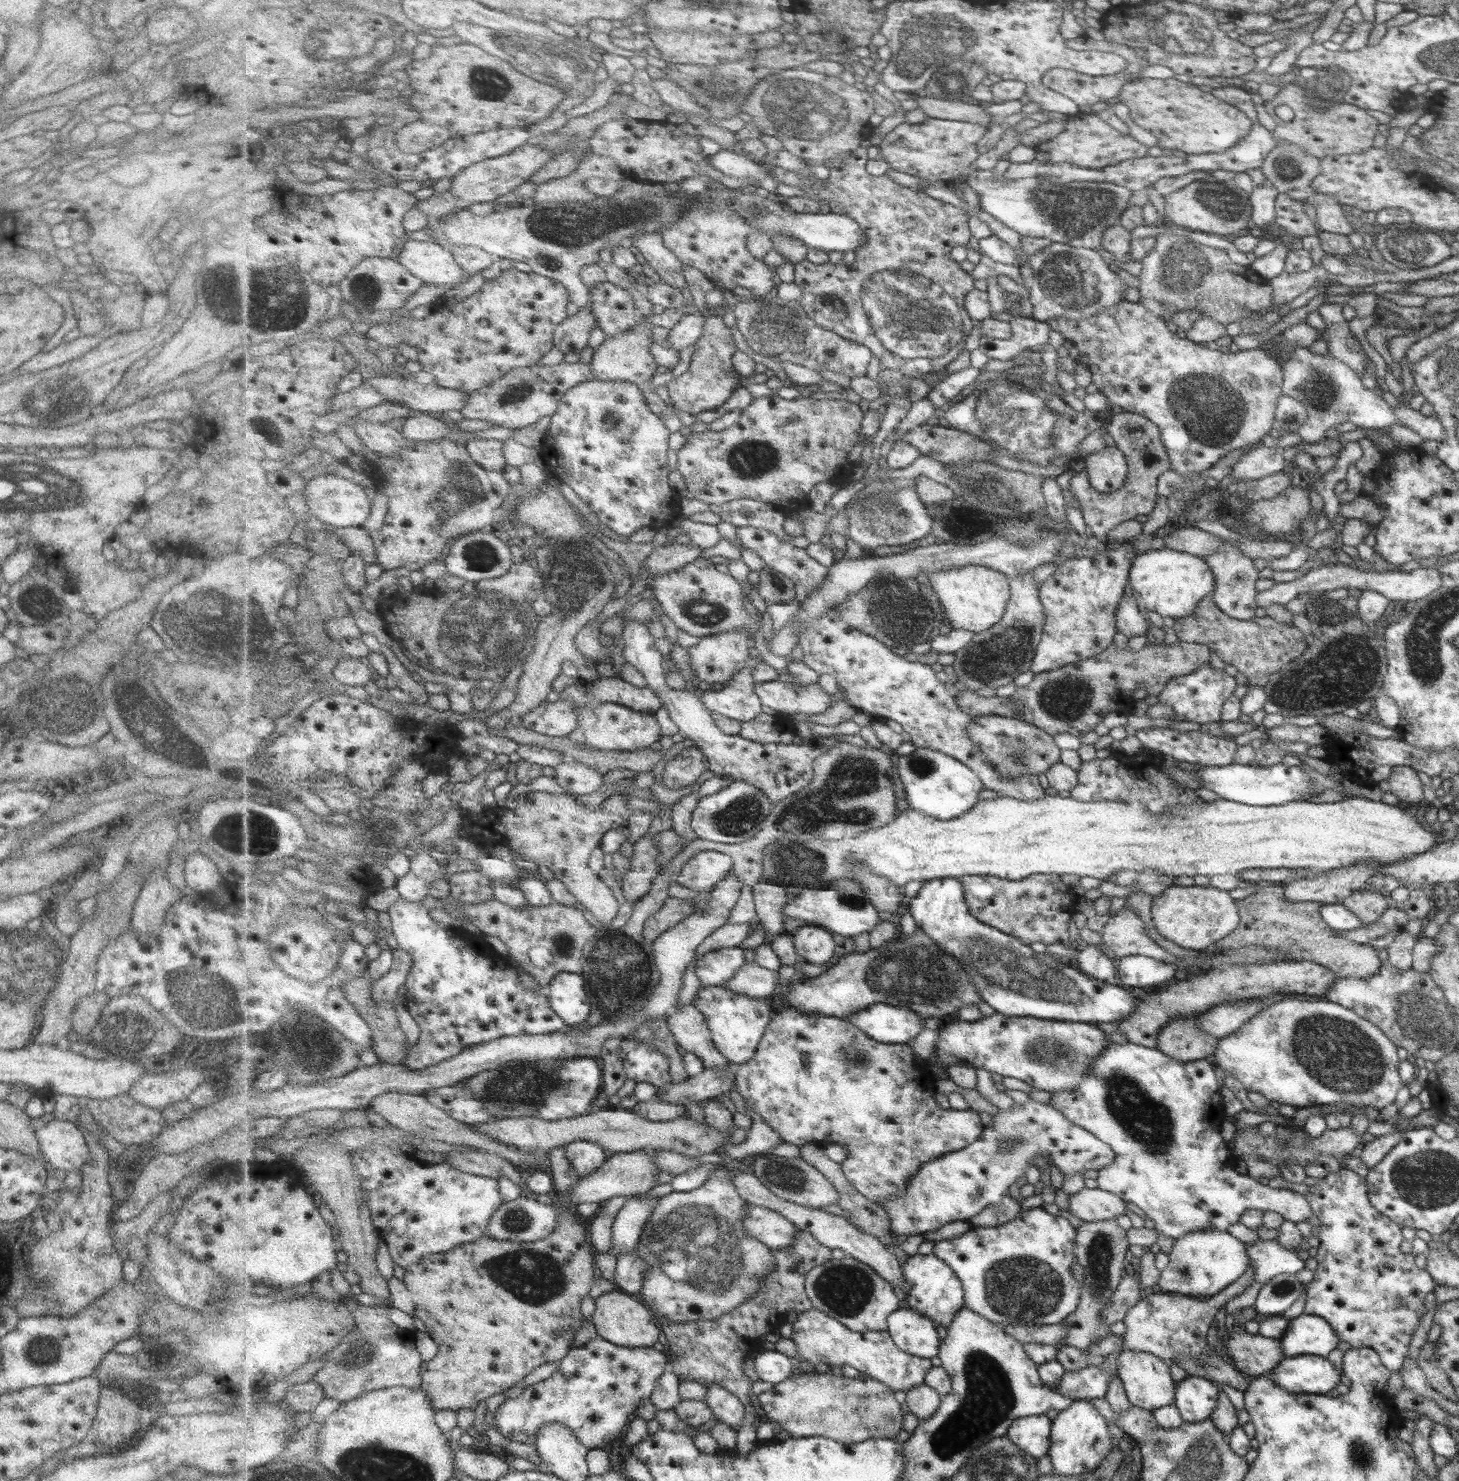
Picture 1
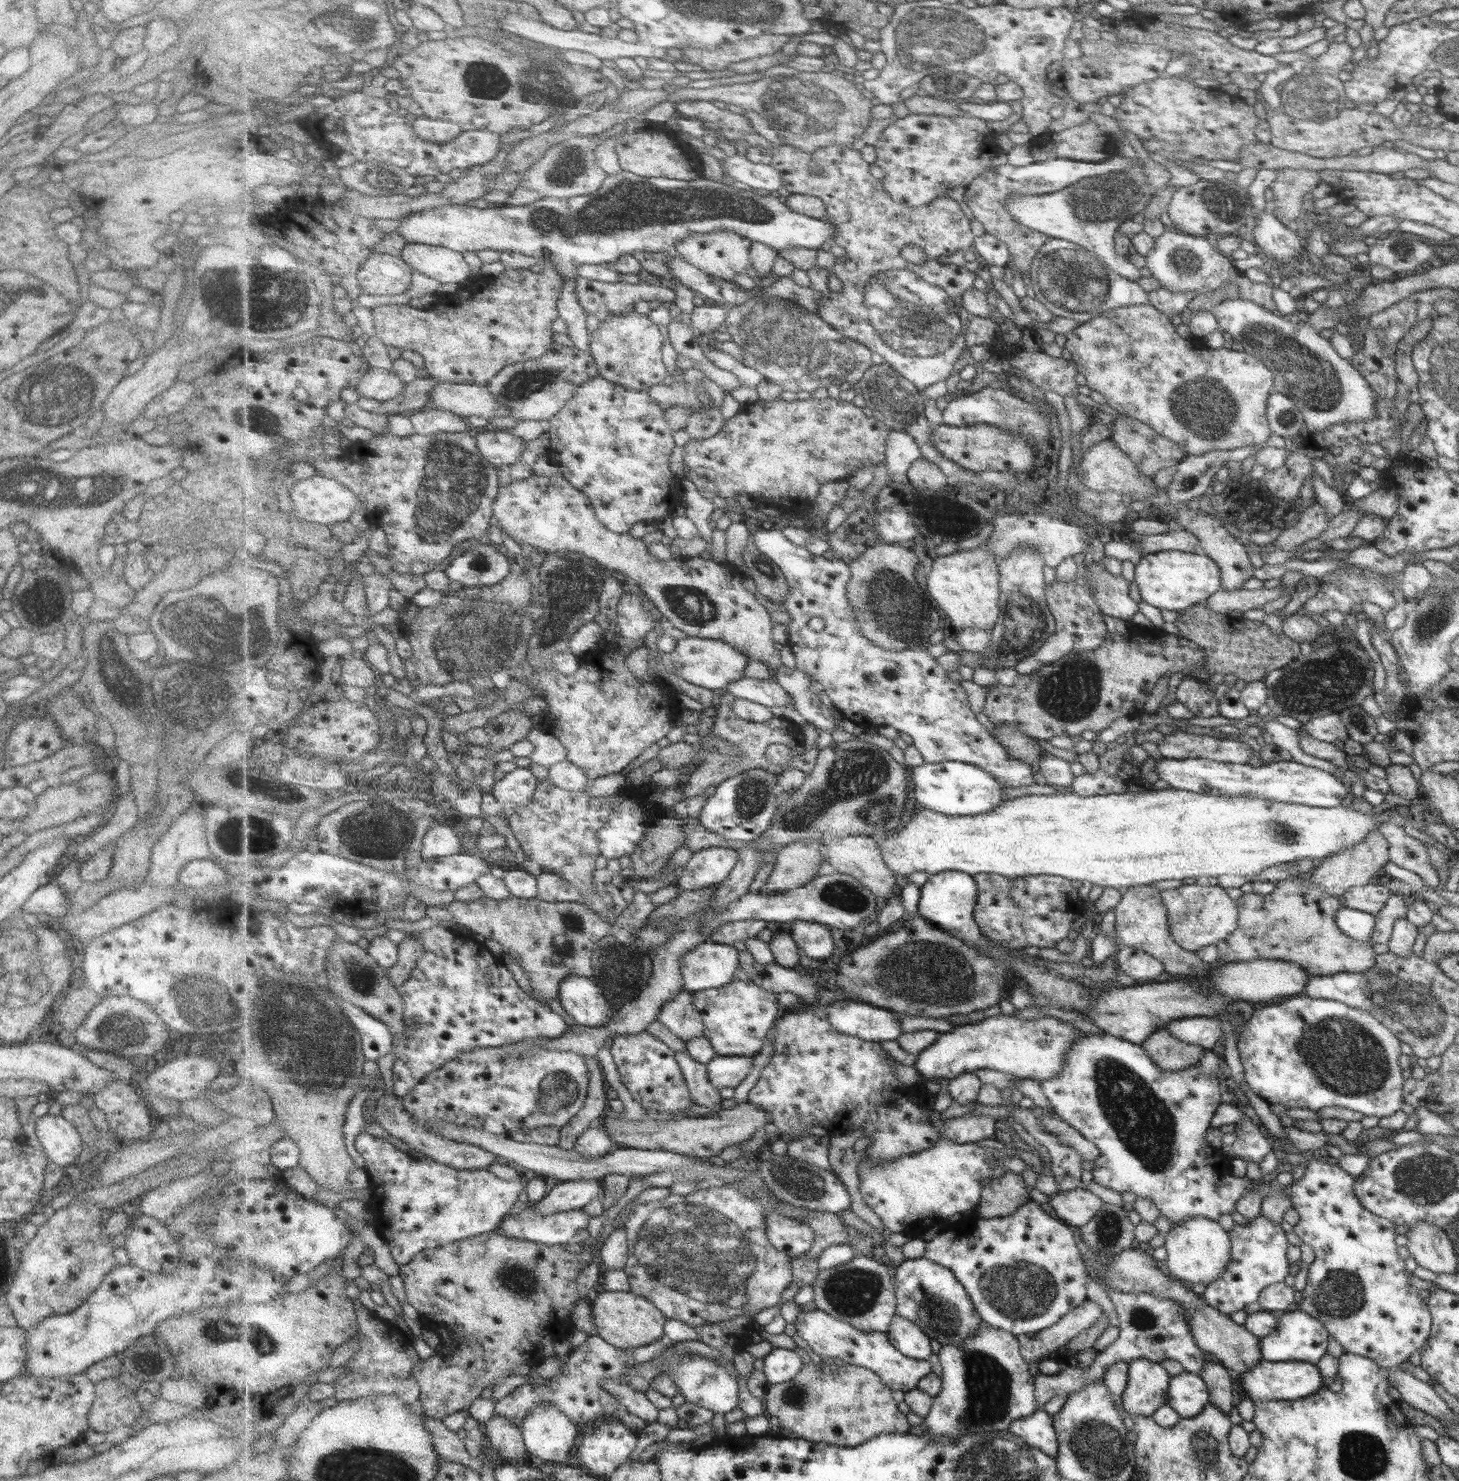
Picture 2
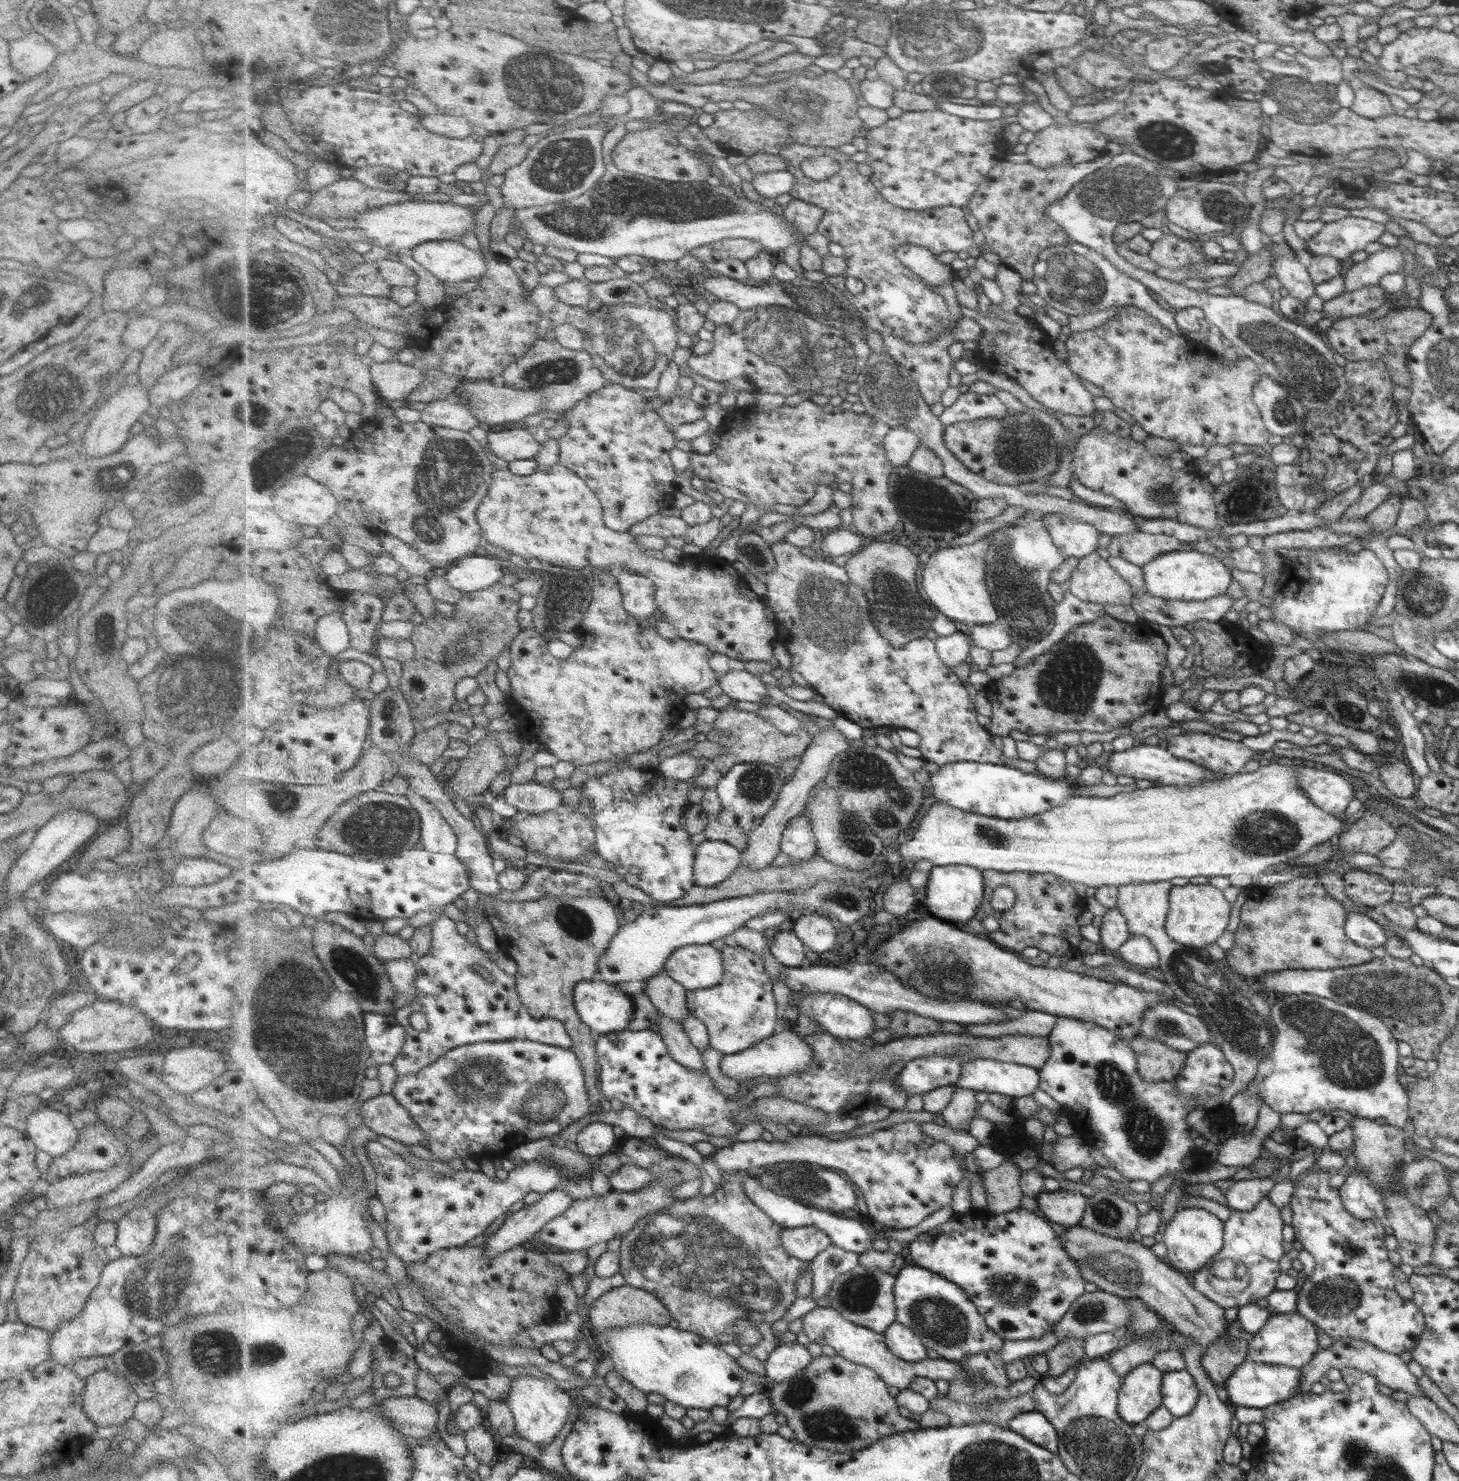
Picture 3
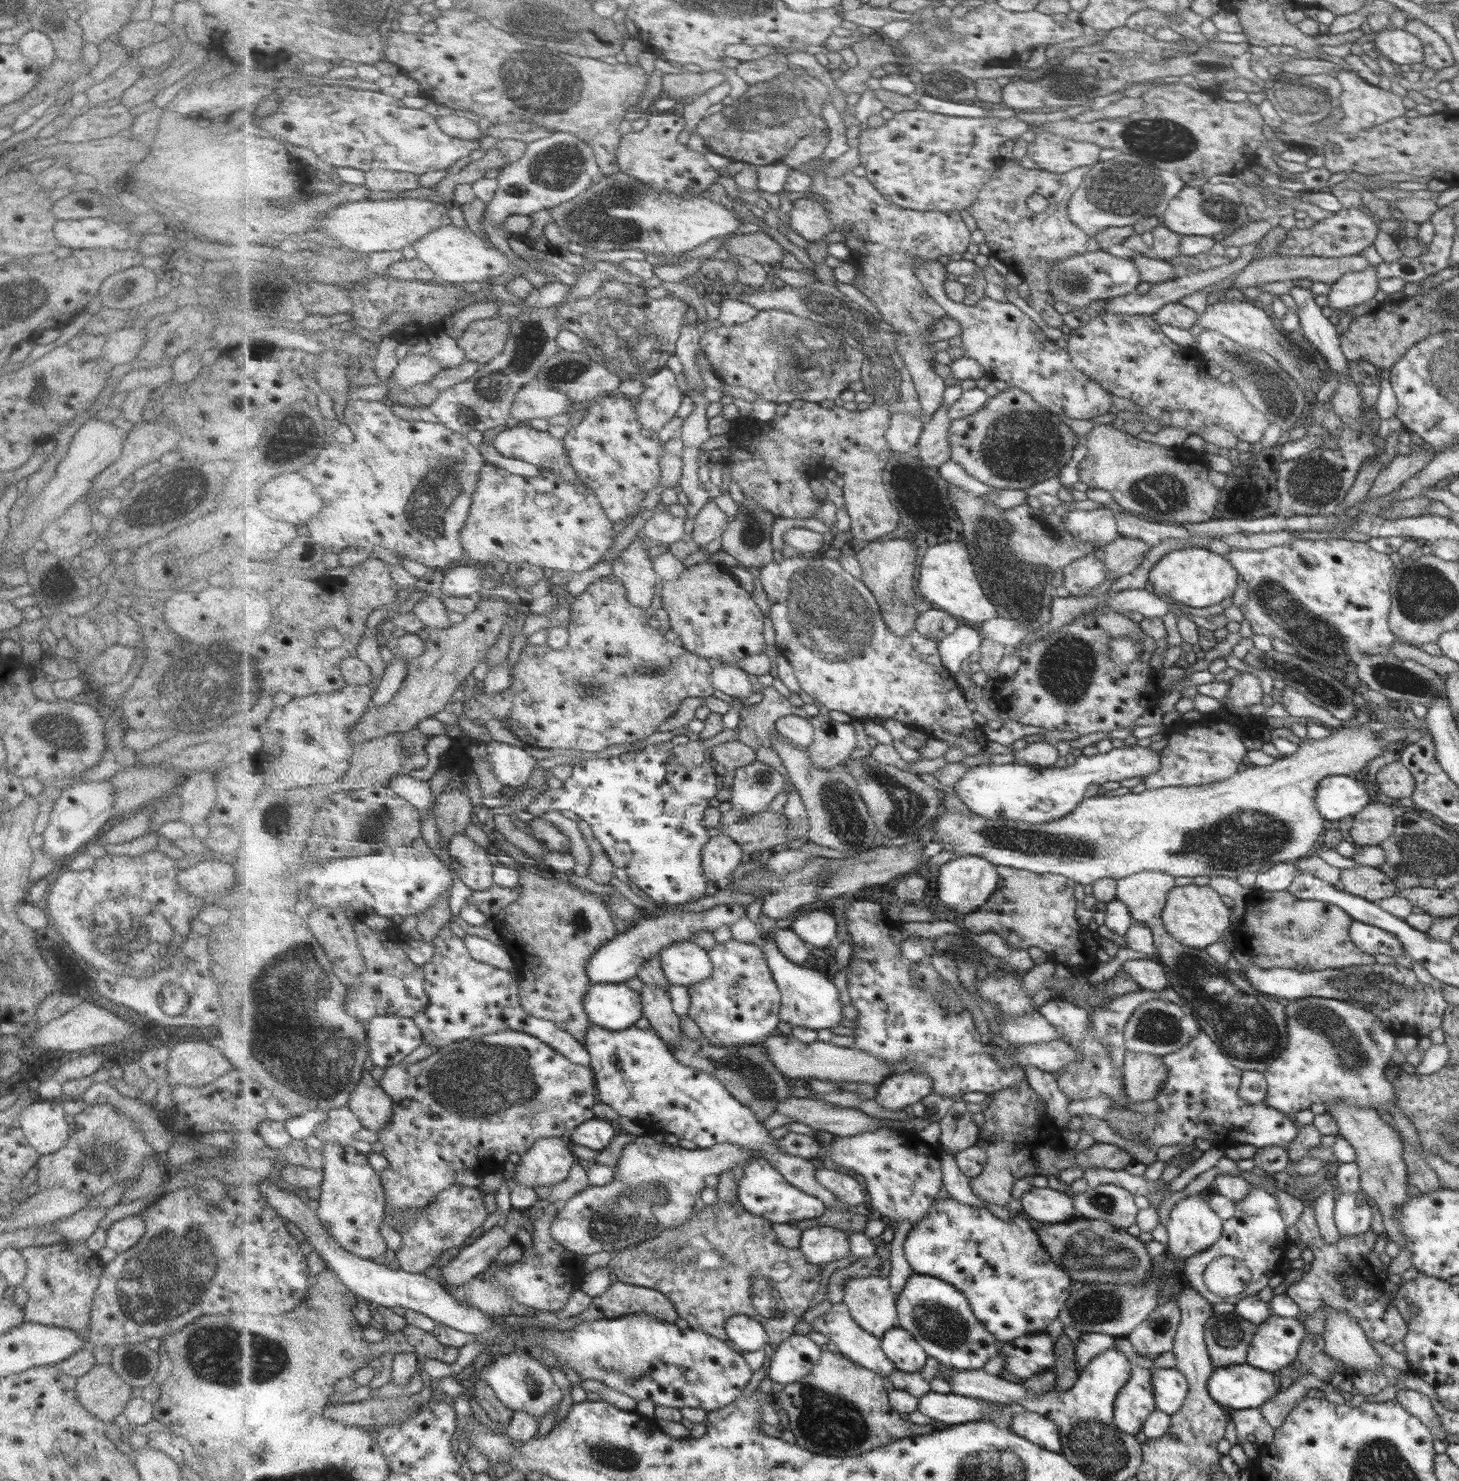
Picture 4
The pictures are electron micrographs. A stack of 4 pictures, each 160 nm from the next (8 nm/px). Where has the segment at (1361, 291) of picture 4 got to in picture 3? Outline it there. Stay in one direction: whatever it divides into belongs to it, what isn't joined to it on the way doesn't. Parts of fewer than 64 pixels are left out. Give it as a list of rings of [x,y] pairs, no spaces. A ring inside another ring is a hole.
[[[1394,246],[1369,254],[1366,260],[1357,262],[1346,272],[1343,292],[1376,286],[1386,274],[1398,273],[1404,264],[1403,253],[1400,246]]]

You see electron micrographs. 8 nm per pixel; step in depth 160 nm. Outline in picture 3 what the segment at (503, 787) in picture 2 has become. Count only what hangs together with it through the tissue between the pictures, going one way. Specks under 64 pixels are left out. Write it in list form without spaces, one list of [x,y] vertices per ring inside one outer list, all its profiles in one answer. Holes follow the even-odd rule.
[[[536,780],[521,785],[511,784],[505,794],[510,805],[526,813],[544,814],[564,805],[564,796],[559,790]]]

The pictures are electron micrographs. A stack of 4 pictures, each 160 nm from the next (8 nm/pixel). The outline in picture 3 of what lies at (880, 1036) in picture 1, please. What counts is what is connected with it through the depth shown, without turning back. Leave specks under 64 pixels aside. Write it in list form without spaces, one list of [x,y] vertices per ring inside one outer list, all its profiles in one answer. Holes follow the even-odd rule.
[[[797,992],[797,994],[799,996],[795,1003],[799,1006],[800,1016],[808,1015],[812,1017],[834,1037],[863,1040],[878,1030],[874,1028],[874,1012],[859,1004],[856,1000],[844,996],[844,994],[832,994],[832,992],[828,992],[828,994],[812,994],[812,996],[802,994],[802,992]]]

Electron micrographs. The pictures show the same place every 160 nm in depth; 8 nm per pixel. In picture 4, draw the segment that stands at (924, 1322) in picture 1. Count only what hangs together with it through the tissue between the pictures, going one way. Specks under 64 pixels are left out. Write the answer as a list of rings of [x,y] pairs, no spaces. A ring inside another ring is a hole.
[[[903,1326],[889,1330],[883,1338],[883,1347],[890,1360],[901,1371],[922,1372],[928,1364],[928,1353],[921,1342]]]

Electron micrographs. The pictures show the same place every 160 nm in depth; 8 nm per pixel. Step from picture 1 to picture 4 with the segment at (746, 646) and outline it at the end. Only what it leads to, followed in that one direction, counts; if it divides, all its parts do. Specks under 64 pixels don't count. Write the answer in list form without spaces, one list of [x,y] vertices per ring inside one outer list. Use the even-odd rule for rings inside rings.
[[[609,574],[601,577],[596,582],[588,585],[584,592],[576,597],[576,602],[571,604],[569,624],[567,626],[569,632],[569,645],[560,650],[554,650],[550,646],[545,648],[542,646],[528,646],[521,654],[521,660],[513,670],[512,686],[501,693],[488,695],[482,689],[476,687],[475,695],[464,702],[466,715],[476,724],[485,726],[490,720],[500,720],[517,738],[524,743],[530,744],[535,749],[553,749],[553,748],[574,748],[579,750],[580,754],[603,755],[604,751],[614,744],[632,744],[639,740],[646,740],[648,736],[660,732],[660,726],[668,720],[674,718],[678,714],[678,710],[682,708],[682,702],[686,698],[710,698],[716,694],[716,687],[712,680],[712,673],[715,668],[710,666],[708,659],[686,649],[684,646],[676,646],[673,644],[673,637],[664,632],[660,628],[654,628],[650,624],[650,617],[646,608],[636,606],[629,598],[629,589],[625,584],[620,582],[616,576]]]

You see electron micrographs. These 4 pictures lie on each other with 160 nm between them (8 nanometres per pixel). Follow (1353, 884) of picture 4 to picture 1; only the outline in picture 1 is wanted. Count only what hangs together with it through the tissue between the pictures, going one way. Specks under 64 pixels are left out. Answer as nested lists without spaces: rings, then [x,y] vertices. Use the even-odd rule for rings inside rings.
[[[1360,891],[1352,893],[1342,904],[1354,913],[1364,926],[1376,922],[1389,907],[1385,896],[1378,891]]]

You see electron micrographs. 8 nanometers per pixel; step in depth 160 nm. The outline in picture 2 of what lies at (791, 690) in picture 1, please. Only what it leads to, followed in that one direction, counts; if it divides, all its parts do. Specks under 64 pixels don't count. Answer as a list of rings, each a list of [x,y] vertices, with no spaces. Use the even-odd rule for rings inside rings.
[[[746,676],[733,680],[727,692],[734,693],[737,698],[746,698],[770,708],[785,708],[790,702],[790,692],[776,679],[764,680]]]

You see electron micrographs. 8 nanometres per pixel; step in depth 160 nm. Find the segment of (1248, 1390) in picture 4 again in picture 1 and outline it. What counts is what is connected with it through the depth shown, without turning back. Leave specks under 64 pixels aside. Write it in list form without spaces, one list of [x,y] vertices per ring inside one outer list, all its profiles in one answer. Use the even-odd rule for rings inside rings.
[[[1306,1355],[1282,1359],[1268,1375],[1294,1394],[1326,1394],[1344,1381],[1341,1374],[1327,1358]]]

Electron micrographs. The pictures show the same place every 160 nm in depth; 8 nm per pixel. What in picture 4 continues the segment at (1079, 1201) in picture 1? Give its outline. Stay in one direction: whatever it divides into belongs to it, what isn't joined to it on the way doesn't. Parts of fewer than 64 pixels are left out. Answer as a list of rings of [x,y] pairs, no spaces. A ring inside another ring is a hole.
[[[1032,1187],[1021,1200],[1029,1217],[1047,1224],[1069,1221],[1076,1216],[1073,1199],[1050,1187]]]

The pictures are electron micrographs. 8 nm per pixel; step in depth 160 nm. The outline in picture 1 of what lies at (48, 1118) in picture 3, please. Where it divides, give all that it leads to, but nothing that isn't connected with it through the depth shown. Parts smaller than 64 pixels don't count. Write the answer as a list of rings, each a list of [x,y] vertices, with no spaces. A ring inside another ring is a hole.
[[[54,1119],[36,1127],[36,1137],[49,1166],[66,1173],[81,1169],[89,1159],[86,1139],[76,1122]]]

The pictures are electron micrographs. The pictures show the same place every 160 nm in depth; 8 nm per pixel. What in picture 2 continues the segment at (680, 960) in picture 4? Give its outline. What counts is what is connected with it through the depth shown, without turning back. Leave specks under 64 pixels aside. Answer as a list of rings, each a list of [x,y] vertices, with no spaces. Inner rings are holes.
[[[706,940],[683,956],[687,990],[723,988],[736,979],[740,966],[740,950],[733,945]]]

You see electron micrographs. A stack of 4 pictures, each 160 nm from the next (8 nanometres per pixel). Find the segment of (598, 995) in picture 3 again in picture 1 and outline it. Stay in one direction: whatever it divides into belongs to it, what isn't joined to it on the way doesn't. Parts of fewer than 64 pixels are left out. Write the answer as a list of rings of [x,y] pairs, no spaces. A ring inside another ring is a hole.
[[[561,973],[547,990],[554,1010],[570,1027],[584,1025],[594,1012],[586,980],[580,974]]]

